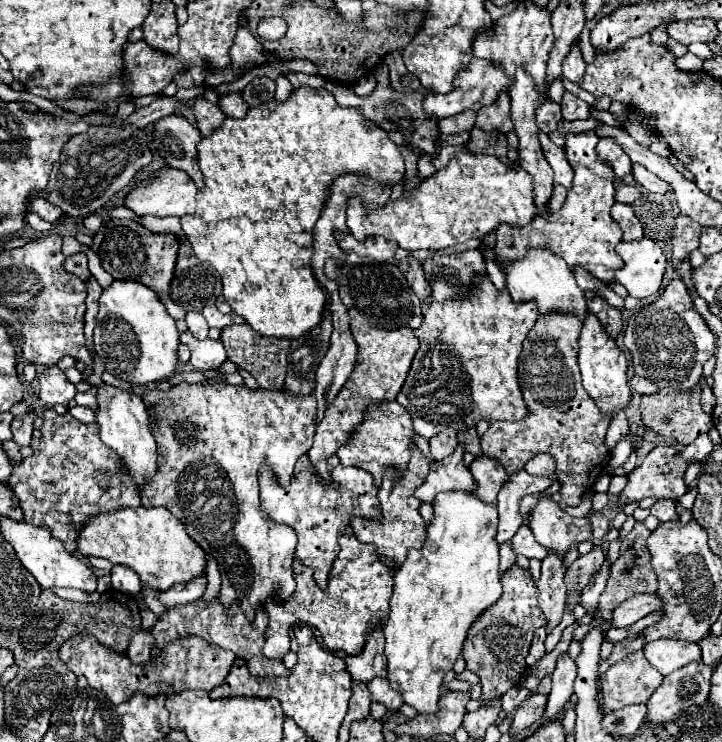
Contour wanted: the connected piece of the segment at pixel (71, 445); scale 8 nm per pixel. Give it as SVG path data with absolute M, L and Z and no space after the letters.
M54 409L44 411L38 447L34 449L32 457L12 465L14 471L8 485L20 499L24 521L30 525L48 527L70 553L76 551L74 541L78 539L76 531L72 529L74 523L86 523L100 511L140 505L140 491L136 491L136 483L128 483L128 475L120 471L120 459L116 459L116 455L112 455L112 451L100 443L98 425L84 425L70 413L60 415Z

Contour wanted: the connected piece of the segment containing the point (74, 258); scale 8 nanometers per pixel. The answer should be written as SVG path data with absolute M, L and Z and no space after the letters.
M74 253L66 259L64 263L64 269L68 273L74 273L78 275L80 279L88 279L90 277L90 271L88 271L88 261L86 261L86 255L84 253Z

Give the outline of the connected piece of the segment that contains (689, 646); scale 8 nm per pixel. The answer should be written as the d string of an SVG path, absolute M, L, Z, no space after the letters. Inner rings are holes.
M660 639L644 645L644 657L662 675L668 675L690 661L700 661L700 647L682 639Z

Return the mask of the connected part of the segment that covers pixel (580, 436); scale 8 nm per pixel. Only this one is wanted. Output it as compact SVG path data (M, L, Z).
M540 315L538 317L532 331L524 339L522 353L518 359L518 383L520 383L524 401L530 409L530 415L524 421L516 421L516 423L508 423L508 421L490 423L490 429L482 435L482 453L500 461L508 473L514 473L520 467L524 467L524 463L530 457L534 457L538 451L550 453L556 459L560 495L568 507L580 505L582 495L594 487L596 479L602 475L610 459L610 451L604 445L604 435L610 425L610 419L608 415L600 415L596 401L588 397L588 393L584 391L578 363L576 363L580 329L582 329L582 323L580 319L576 319L576 315Z

